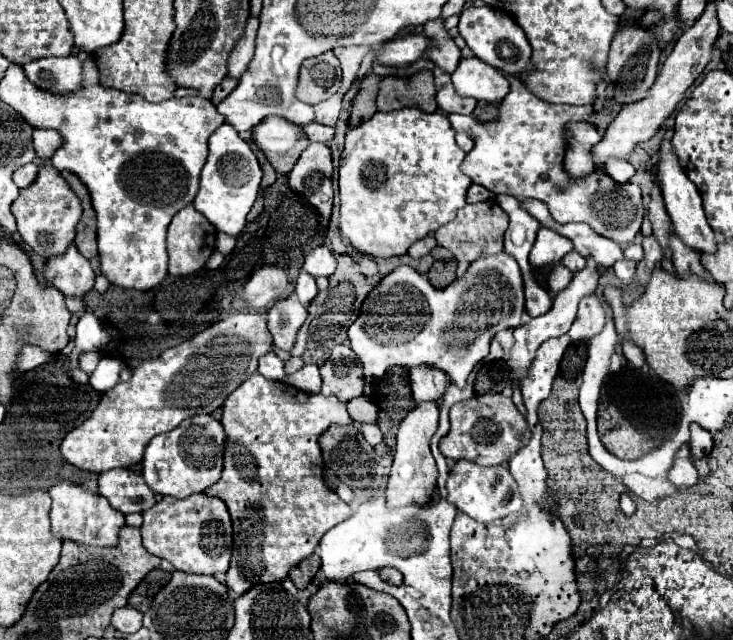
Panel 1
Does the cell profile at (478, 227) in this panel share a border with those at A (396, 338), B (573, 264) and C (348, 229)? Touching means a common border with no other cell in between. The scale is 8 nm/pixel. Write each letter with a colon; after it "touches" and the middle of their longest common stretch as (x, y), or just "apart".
A: touches (486, 255)
B: apart
C: touches (449, 221)

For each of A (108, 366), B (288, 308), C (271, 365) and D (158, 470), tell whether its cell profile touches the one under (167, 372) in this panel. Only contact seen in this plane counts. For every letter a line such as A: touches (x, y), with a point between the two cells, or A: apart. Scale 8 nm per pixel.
A: touches (111, 388)
B: touches (268, 329)
C: touches (260, 357)
D: touches (171, 429)

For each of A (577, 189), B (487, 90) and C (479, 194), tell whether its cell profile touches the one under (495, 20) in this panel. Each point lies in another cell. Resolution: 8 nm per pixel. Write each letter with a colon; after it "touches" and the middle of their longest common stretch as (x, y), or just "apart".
A: touches (512, 75)
B: touches (489, 63)
C: apart

